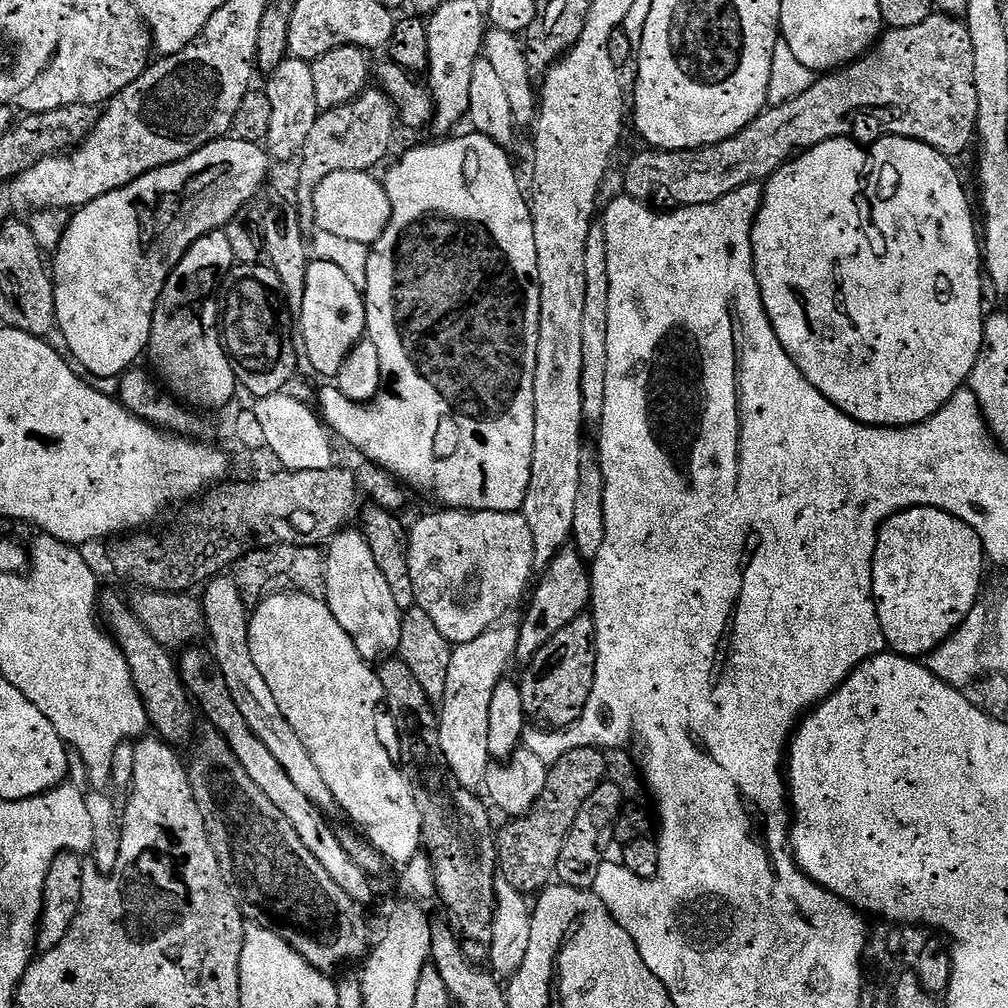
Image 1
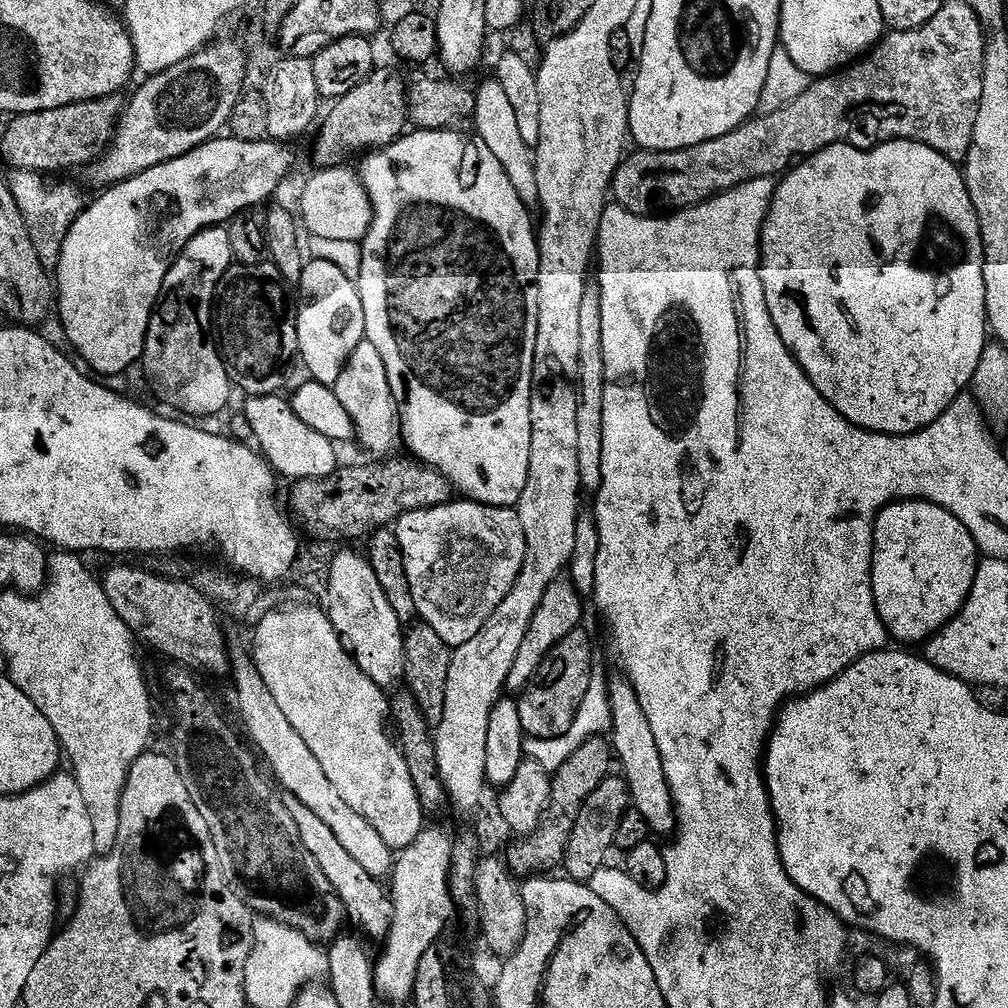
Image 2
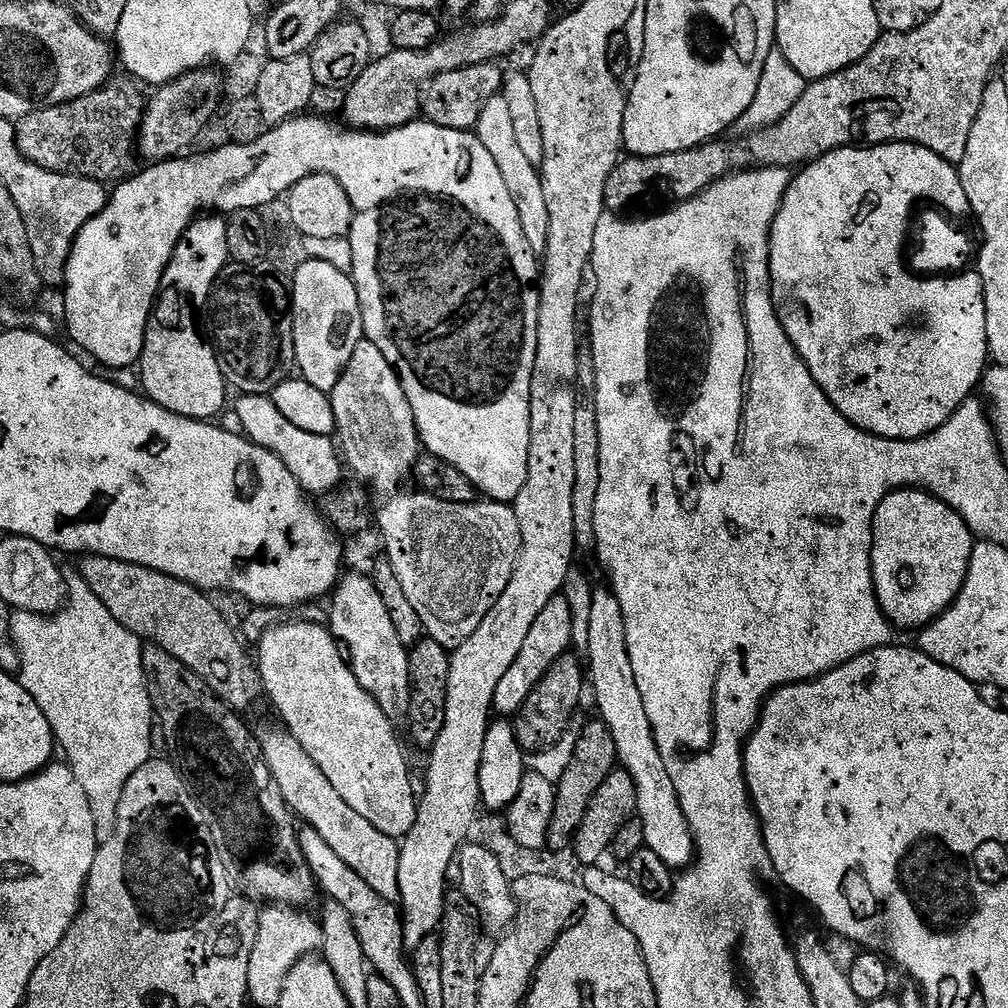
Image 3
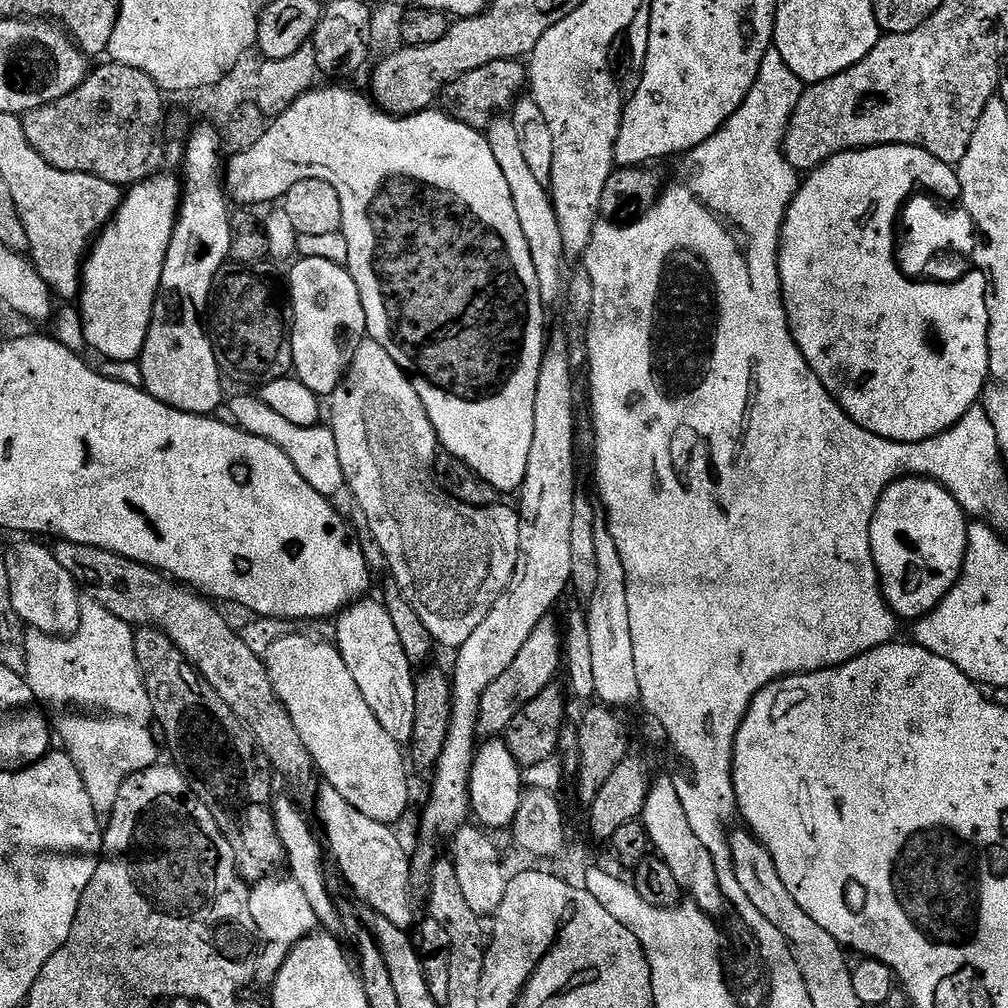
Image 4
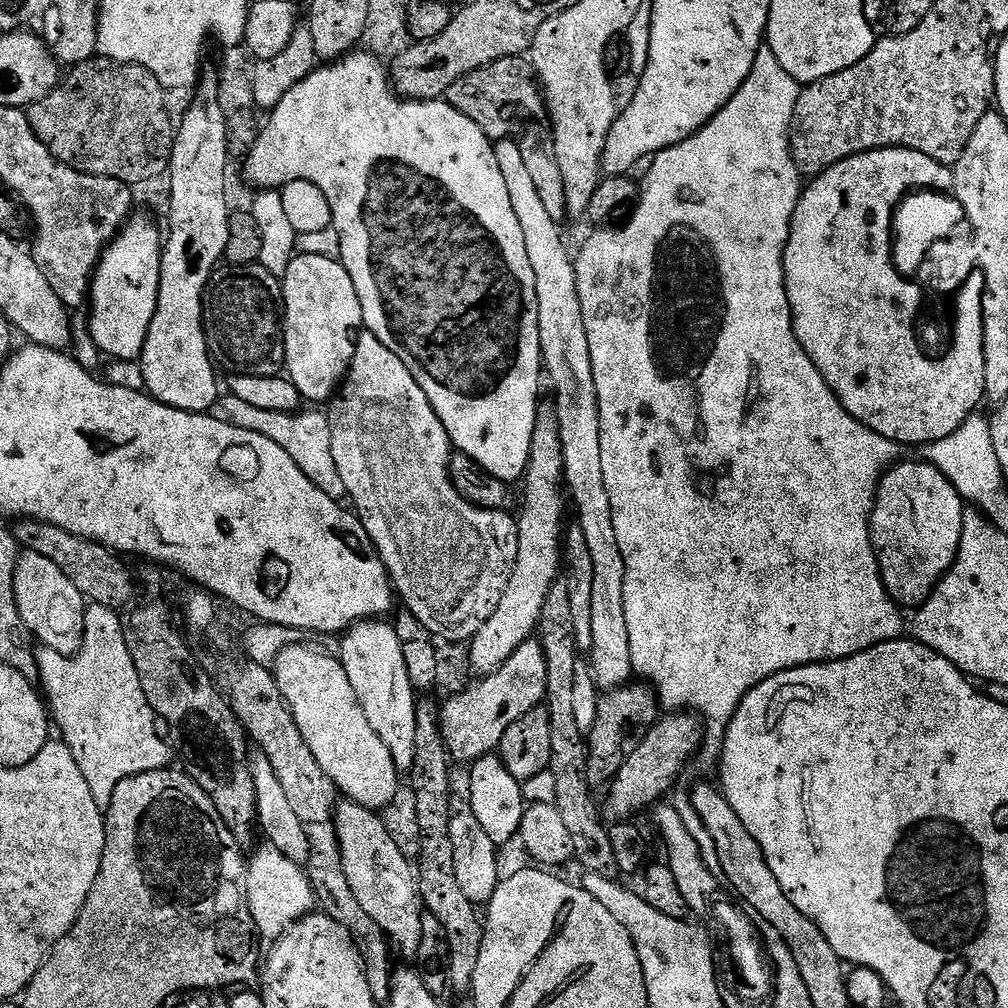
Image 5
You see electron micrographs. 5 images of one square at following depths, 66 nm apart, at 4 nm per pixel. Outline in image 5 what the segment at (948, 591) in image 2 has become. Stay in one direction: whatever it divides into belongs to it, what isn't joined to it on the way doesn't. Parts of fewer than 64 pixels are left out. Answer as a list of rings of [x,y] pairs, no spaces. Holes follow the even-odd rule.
[[[920,458],[906,460],[893,464],[876,488],[870,539],[892,599],[901,606],[919,606],[956,563],[966,502],[942,470]]]

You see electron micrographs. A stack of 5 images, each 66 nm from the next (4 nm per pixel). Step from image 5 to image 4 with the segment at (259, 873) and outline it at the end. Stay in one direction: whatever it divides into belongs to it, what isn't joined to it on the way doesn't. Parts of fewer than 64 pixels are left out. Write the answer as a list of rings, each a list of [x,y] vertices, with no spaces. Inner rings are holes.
[[[291,878],[272,879],[255,881],[250,888],[250,914],[256,923],[256,935],[259,940],[254,980],[257,985],[260,983],[264,986],[271,985],[272,979],[282,968],[282,962],[286,962],[290,950],[294,950],[298,941],[313,935],[318,928],[314,906],[310,906],[298,882]]]

